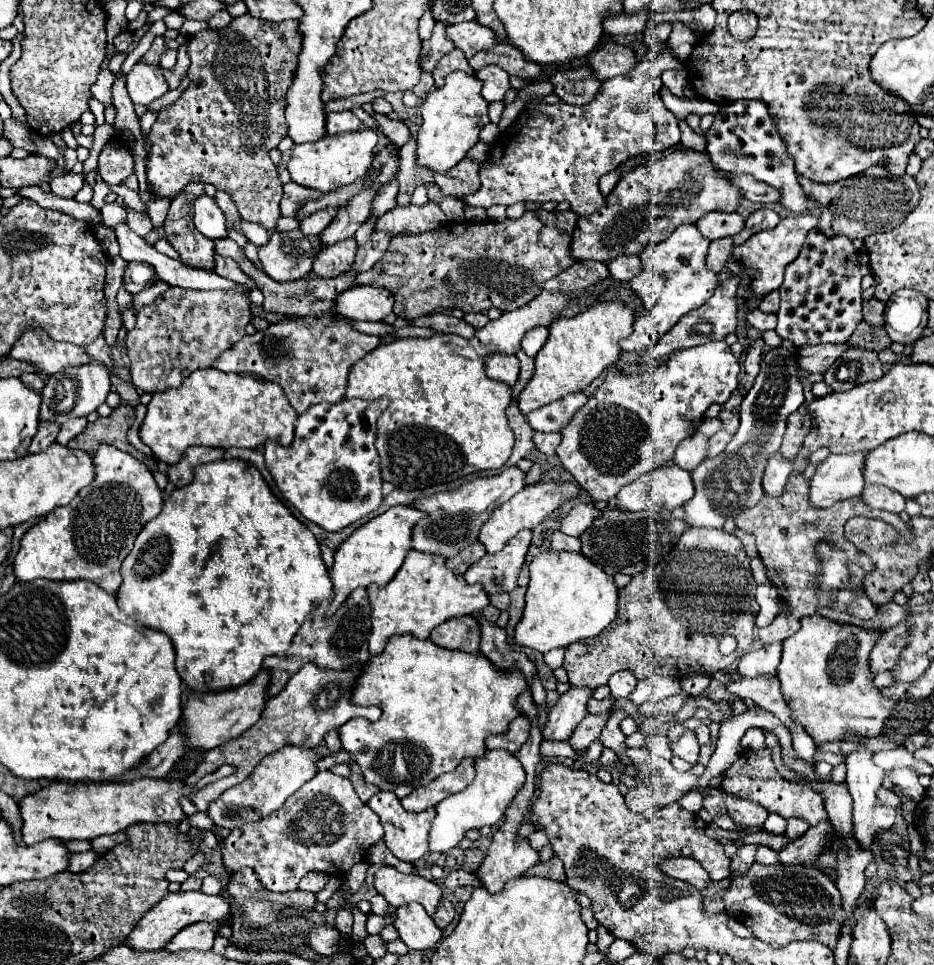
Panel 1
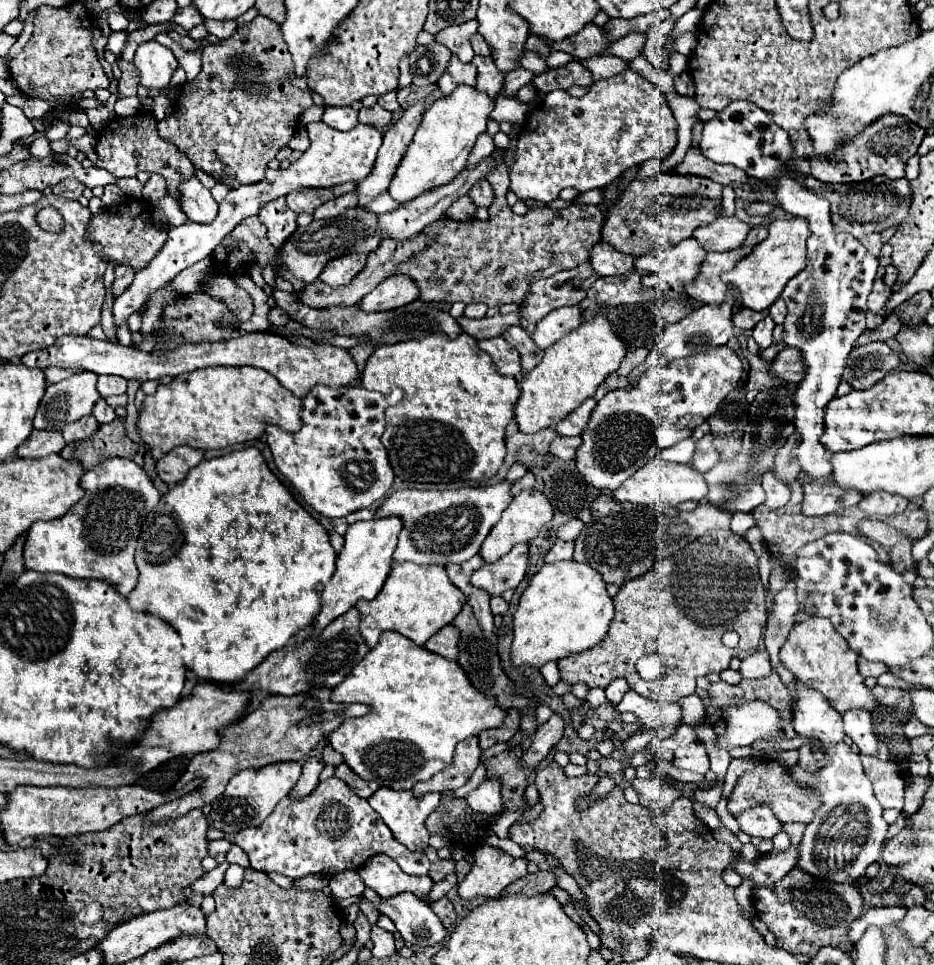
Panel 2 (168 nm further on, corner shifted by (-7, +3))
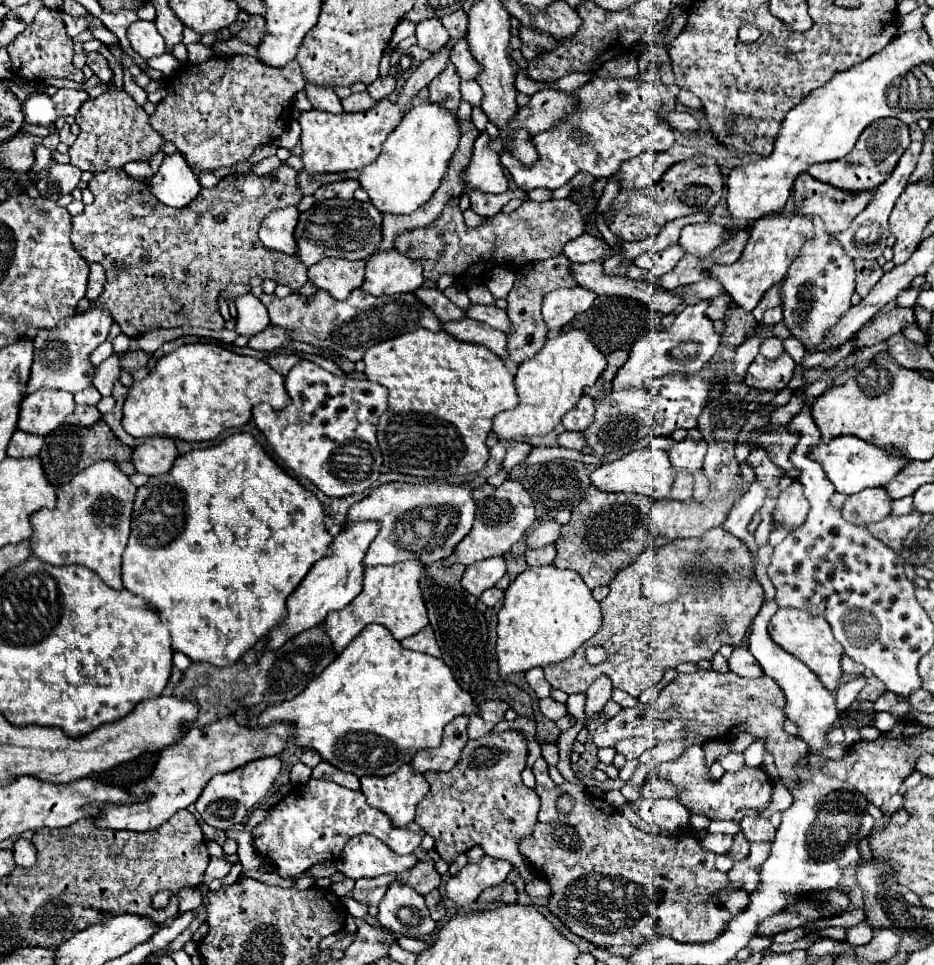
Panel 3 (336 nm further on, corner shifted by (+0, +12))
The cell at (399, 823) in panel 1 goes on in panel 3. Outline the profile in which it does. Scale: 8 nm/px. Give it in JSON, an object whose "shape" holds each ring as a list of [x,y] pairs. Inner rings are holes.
{"shape":[[[403,764],[393,776],[363,776],[361,790],[367,804],[385,812],[393,826],[403,828],[415,818],[417,802],[429,792],[427,780],[413,772],[411,764]]]}

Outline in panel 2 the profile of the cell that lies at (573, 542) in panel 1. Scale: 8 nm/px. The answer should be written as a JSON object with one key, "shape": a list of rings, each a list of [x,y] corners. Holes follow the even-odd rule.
{"shape":[[[556,541],[552,545],[552,549],[544,555],[544,563],[556,563],[556,561],[568,561],[572,559],[574,553],[574,543],[566,543],[566,541]]]}

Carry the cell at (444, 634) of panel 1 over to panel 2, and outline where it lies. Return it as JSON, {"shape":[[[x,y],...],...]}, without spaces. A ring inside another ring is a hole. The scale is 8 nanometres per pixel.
{"shape":[[[446,625],[428,643],[424,643],[424,649],[432,651],[436,655],[442,655],[444,659],[456,661],[456,657],[458,657],[458,639],[460,639],[460,633],[454,629],[454,625]]]}

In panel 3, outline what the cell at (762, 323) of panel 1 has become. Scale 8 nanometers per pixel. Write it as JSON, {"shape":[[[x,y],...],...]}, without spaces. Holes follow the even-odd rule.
{"shape":[[[721,294],[721,296],[717,296],[717,298],[711,300],[711,304],[709,304],[709,308],[707,308],[705,314],[711,320],[723,320],[725,314],[727,314],[727,310],[731,308],[731,304],[733,304],[733,300],[729,298],[729,294]]]}

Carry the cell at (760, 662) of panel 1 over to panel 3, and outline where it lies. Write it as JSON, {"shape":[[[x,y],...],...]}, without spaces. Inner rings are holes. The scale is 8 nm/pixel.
{"shape":[[[735,648],[727,662],[729,662],[729,670],[739,674],[739,676],[745,676],[745,678],[759,678],[759,676],[763,676],[761,666],[757,664],[757,660],[749,652],[749,648]]]}

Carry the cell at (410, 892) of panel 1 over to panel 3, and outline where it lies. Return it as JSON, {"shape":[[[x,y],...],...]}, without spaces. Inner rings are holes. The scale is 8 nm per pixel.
{"shape":[[[361,834],[347,842],[337,862],[337,870],[347,878],[359,880],[359,878],[377,878],[389,872],[407,872],[415,864],[417,858],[413,854],[397,856],[387,844],[383,844],[375,836]]]}

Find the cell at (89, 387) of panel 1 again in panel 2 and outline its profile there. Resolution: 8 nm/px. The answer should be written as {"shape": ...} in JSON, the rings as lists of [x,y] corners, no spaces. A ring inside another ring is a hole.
{"shape":[[[86,371],[80,375],[70,375],[56,385],[48,385],[34,417],[34,429],[62,431],[64,425],[90,415],[94,403],[100,399],[96,379],[96,373]]]}

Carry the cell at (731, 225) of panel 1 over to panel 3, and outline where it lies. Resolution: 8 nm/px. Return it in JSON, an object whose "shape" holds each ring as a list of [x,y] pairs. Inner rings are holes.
{"shape":[[[715,222],[691,224],[681,230],[679,244],[685,248],[685,252],[693,256],[709,256],[715,248],[723,244],[725,234],[727,234],[727,228]]]}

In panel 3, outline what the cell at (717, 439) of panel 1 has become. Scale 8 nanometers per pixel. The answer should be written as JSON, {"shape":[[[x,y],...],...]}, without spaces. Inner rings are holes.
{"shape":[[[693,428],[687,432],[687,438],[677,442],[667,454],[669,454],[671,464],[677,470],[685,470],[685,472],[693,474],[695,470],[701,468],[705,452],[707,452],[707,442],[705,442],[703,434],[697,428]]]}

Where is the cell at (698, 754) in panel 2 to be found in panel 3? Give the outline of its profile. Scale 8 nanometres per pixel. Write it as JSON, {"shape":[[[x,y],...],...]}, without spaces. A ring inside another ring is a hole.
{"shape":[[[689,746],[685,752],[667,764],[661,764],[659,776],[671,780],[685,792],[679,792],[677,800],[689,810],[705,814],[711,820],[733,820],[737,810],[765,810],[771,804],[773,784],[760,767],[749,768],[743,766],[739,772],[725,772],[719,782],[709,780],[707,768],[705,768],[705,754],[701,746]]]}

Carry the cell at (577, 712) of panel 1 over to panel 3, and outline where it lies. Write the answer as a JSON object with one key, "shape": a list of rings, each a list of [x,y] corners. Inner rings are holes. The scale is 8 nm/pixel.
{"shape":[[[507,730],[501,734],[485,734],[483,738],[469,740],[465,752],[461,756],[461,764],[453,768],[453,772],[425,772],[425,780],[429,782],[429,794],[417,804],[415,822],[425,830],[425,834],[435,838],[435,850],[447,862],[453,862],[457,854],[467,852],[473,846],[481,846],[487,856],[495,856],[501,860],[509,860],[513,866],[519,868],[519,874],[525,883],[537,879],[537,874],[529,862],[521,856],[517,848],[517,840],[533,832],[539,814],[539,796],[529,790],[521,782],[521,772],[525,770],[527,762],[527,738],[523,732]]]}

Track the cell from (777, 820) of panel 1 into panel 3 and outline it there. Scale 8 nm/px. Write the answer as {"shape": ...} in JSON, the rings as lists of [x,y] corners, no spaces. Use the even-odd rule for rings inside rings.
{"shape":[[[753,842],[751,852],[749,852],[749,864],[759,866],[761,862],[767,860],[769,852],[771,852],[771,842]]]}

